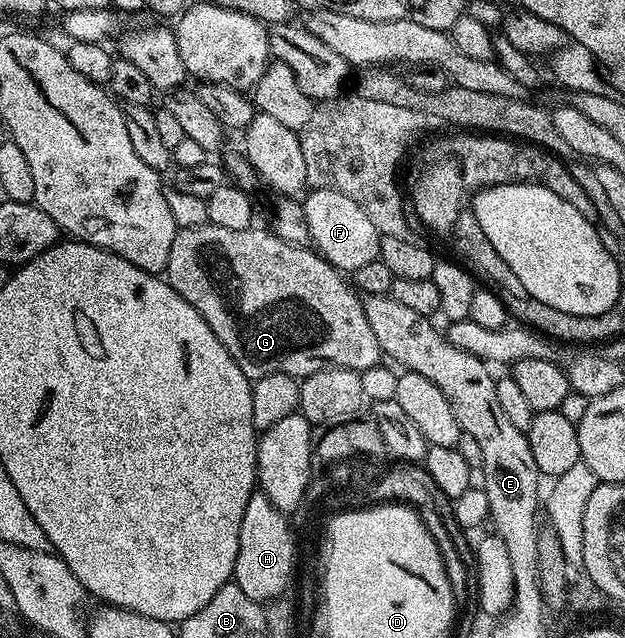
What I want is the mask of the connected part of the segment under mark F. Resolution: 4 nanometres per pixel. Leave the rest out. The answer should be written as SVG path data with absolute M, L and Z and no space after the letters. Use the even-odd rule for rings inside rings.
M319 187L311 190L301 200L301 204L304 217L308 221L308 233L313 250L328 260L336 270L353 273L356 269L368 265L368 261L378 258L380 236L376 225L368 221L368 213L364 213L364 209L360 209L360 205L352 201L352 197L344 197L344 193Z

